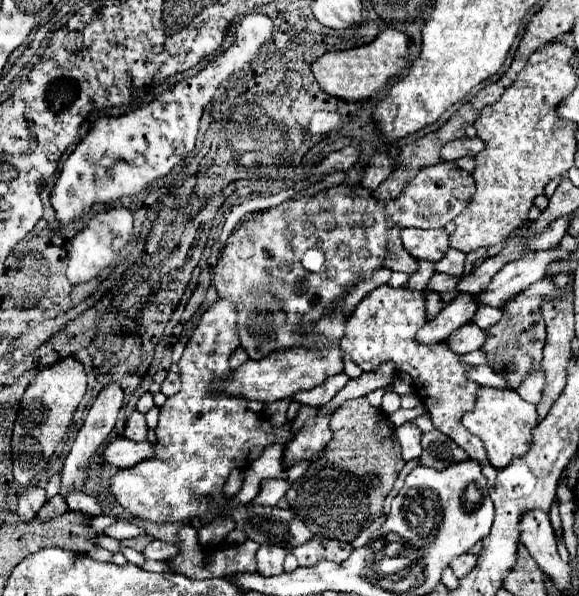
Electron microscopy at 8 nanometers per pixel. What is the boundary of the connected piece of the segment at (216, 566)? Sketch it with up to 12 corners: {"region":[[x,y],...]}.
{"region":[[197,530],[177,532],[175,572],[205,580],[255,572],[253,540],[205,552]]}

